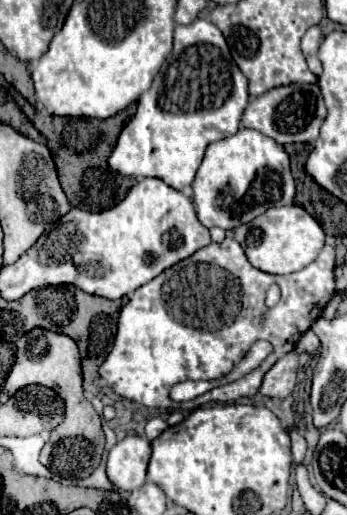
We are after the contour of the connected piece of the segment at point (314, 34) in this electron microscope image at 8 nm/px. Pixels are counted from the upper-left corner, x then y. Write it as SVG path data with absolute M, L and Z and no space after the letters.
M312 26L312 28L304 34L304 38L302 38L304 58L306 58L310 70L312 70L316 76L320 76L320 72L322 72L322 64L320 64L320 60L318 60L318 56L316 56L320 42L322 42L322 32L320 32L318 26Z

